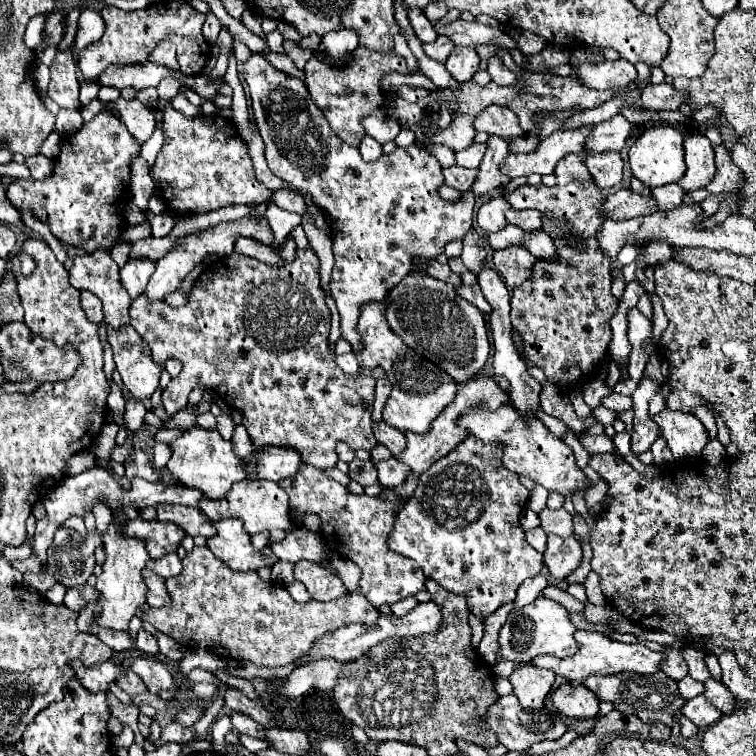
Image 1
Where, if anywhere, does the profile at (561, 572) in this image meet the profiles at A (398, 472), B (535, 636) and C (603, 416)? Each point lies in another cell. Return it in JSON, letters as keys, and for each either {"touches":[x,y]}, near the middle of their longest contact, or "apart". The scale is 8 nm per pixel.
{"A":"apart","B":"apart","C":"apart"}

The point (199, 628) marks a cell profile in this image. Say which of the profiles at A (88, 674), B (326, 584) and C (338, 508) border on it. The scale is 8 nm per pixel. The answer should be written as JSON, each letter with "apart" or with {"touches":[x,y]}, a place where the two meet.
{"A":"apart","B":{"touches":[328,600]},"C":{"touches":[367,599]}}

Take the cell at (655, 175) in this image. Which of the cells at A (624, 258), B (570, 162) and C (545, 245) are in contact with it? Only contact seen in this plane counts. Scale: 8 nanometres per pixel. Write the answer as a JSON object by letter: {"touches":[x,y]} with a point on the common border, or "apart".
{"A":"apart","B":"apart","C":"apart"}

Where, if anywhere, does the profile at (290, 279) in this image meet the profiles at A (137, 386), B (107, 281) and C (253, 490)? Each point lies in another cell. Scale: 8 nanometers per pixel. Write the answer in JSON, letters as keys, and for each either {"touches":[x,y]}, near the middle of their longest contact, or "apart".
{"A":{"touches":[146,344]},"B":{"touches":[128,312]},"C":"apart"}

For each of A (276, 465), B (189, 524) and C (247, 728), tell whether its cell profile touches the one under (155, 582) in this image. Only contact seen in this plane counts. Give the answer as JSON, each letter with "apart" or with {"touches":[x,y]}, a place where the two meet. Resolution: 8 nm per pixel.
{"A":"apart","B":"apart","C":"apart"}

